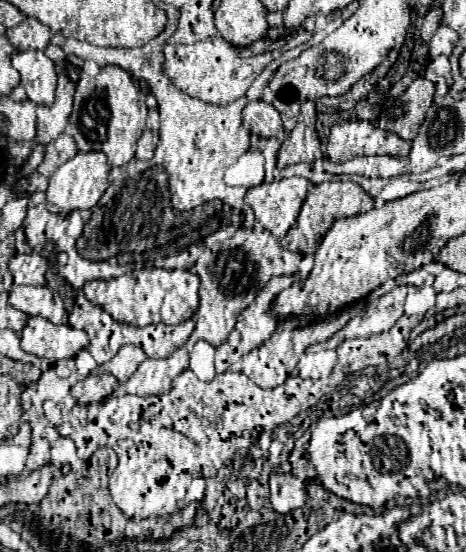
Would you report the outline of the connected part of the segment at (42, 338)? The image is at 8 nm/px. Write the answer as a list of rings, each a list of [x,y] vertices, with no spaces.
[[[42,316],[28,318],[20,346],[24,352],[38,358],[72,358],[76,352],[88,346],[88,336],[84,330],[70,328],[66,324],[52,324]]]

